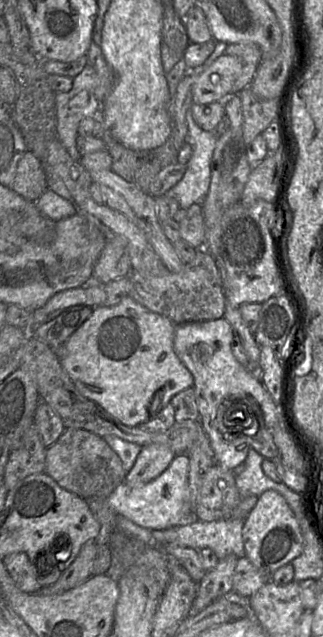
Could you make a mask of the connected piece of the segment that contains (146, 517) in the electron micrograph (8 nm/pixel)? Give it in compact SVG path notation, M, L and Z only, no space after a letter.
M188 454L177 455L170 466L151 482L139 487L121 483L106 497L109 507L117 516L125 517L151 532L191 524L197 518L191 506L189 463Z

